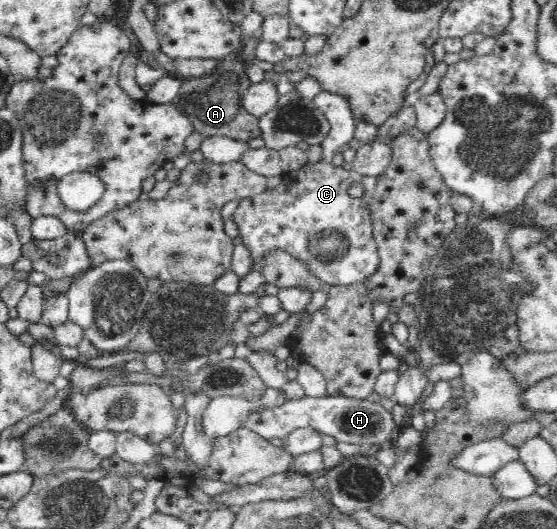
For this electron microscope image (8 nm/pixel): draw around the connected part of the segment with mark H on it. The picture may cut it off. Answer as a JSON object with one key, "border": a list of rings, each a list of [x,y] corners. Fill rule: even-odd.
{"border":[[[342,395],[326,397],[308,397],[288,399],[278,407],[260,405],[244,423],[243,428],[260,435],[264,440],[286,439],[298,429],[313,428],[322,434],[331,435],[339,443],[356,443],[358,445],[381,445],[390,443],[399,428],[394,423],[391,413],[382,405],[374,403],[371,398],[356,399]]]}

